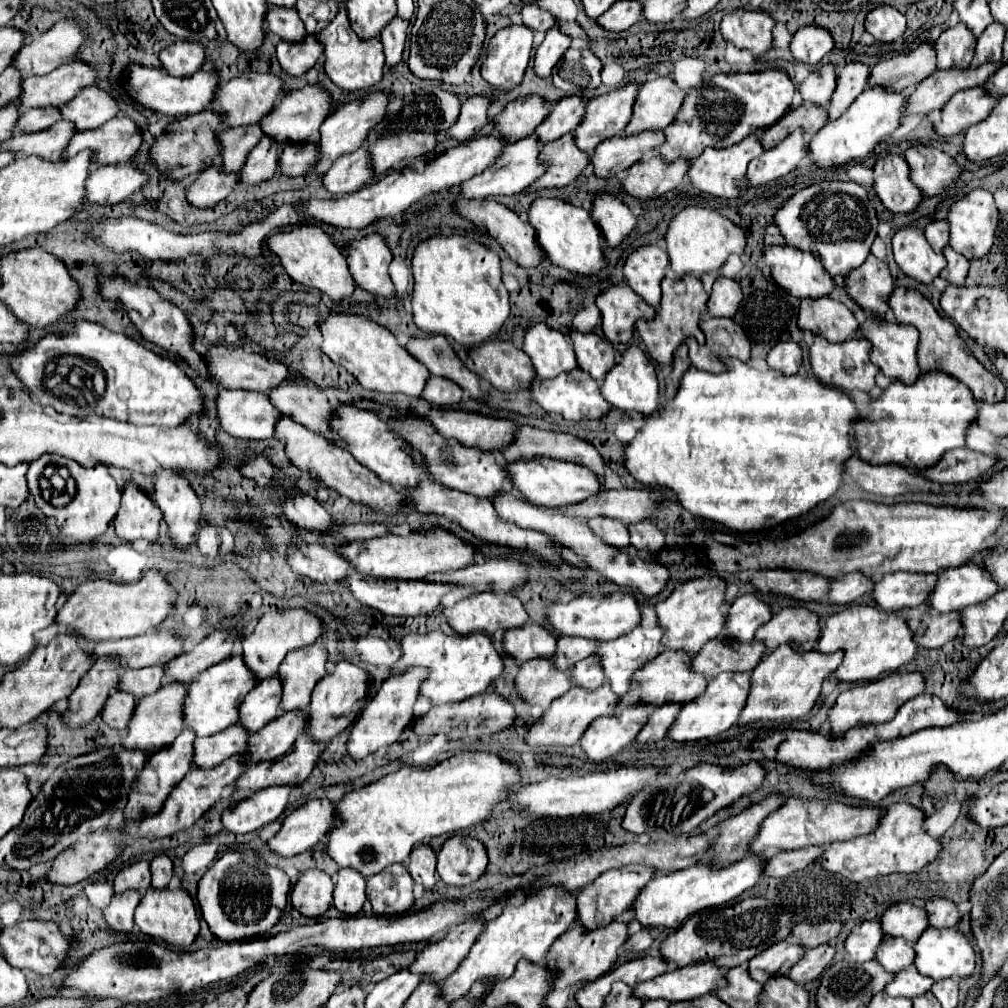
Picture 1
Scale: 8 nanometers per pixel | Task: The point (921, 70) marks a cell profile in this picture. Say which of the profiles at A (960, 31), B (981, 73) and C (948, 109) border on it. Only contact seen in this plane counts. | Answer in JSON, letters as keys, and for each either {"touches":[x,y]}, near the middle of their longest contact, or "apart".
{"A":{"touches":[935,56]},"B":{"touches":[921,80]},"C":"apart"}

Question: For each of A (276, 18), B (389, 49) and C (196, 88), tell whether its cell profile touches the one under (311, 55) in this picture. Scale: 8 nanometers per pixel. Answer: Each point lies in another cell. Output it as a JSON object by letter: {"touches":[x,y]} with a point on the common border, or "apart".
{"A":{"touches":[294,42]},"B":"apart","C":"apart"}

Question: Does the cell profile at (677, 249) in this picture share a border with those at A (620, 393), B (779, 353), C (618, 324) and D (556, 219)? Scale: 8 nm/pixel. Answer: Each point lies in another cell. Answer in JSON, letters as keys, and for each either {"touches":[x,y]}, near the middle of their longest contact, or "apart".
{"A":"apart","B":"apart","C":"apart","D":"apart"}

